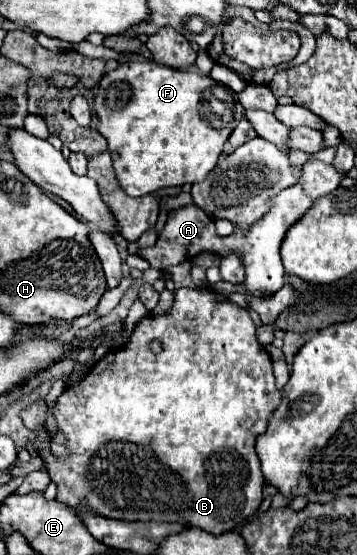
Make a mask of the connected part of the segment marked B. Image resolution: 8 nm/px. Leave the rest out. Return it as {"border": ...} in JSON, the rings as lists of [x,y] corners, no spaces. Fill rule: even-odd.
{"border":[[[177,289],[175,291],[175,303],[169,313],[165,315],[147,315],[133,331],[131,341],[107,353],[95,367],[89,371],[89,375],[65,389],[65,393],[57,399],[55,405],[55,417],[59,423],[59,431],[67,437],[67,447],[71,451],[71,457],[65,463],[59,463],[55,457],[49,457],[45,461],[45,467],[51,475],[51,481],[57,483],[57,499],[69,505],[71,509],[79,511],[81,499],[89,501],[89,507],[97,511],[103,517],[109,519],[121,519],[121,521],[157,521],[157,523],[179,523],[185,527],[197,527],[213,535],[221,535],[225,531],[231,531],[237,523],[245,521],[249,515],[253,515],[261,505],[261,489],[263,489],[263,475],[259,467],[259,459],[255,453],[255,439],[265,431],[267,417],[271,411],[279,405],[281,391],[277,391],[275,375],[273,375],[273,363],[263,345],[259,345],[255,337],[255,325],[247,313],[247,309],[237,307],[229,303],[225,297],[211,293],[211,289]],[[153,339],[159,339],[163,343],[163,351],[159,355],[153,355],[149,351],[149,343]],[[115,441],[135,443],[135,445],[115,445]],[[161,465],[165,467],[165,477],[157,475],[161,471]],[[167,467],[175,471],[183,483],[167,483]]]}

